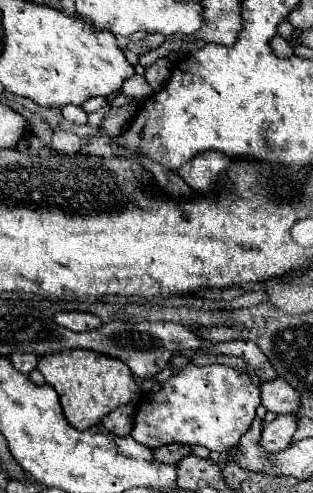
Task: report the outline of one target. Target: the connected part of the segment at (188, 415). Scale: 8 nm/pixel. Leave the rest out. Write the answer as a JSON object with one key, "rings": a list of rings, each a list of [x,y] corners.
{"rings":[[[220,363],[206,367],[184,365],[162,385],[160,391],[140,401],[130,435],[150,449],[180,443],[190,447],[202,445],[212,451],[226,451],[240,441],[242,433],[246,433],[258,405],[260,389],[244,371]]]}

